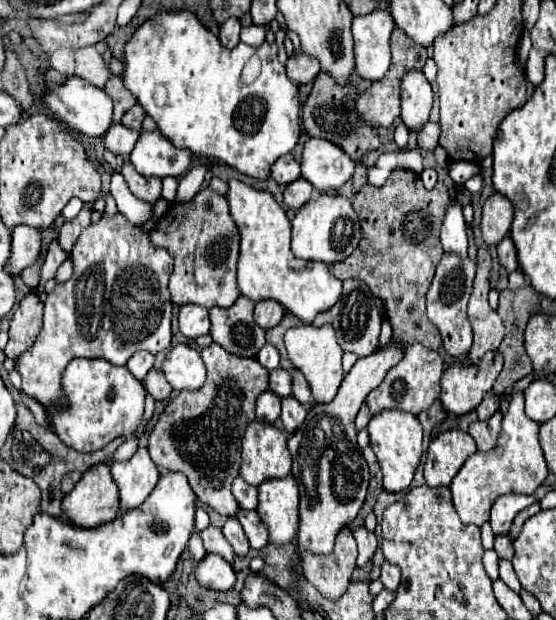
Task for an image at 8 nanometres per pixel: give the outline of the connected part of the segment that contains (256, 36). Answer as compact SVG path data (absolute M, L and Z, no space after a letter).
M250 25L250 27L242 27L240 31L240 39L252 47L264 43L264 35L266 35L266 29L260 27L260 25Z

